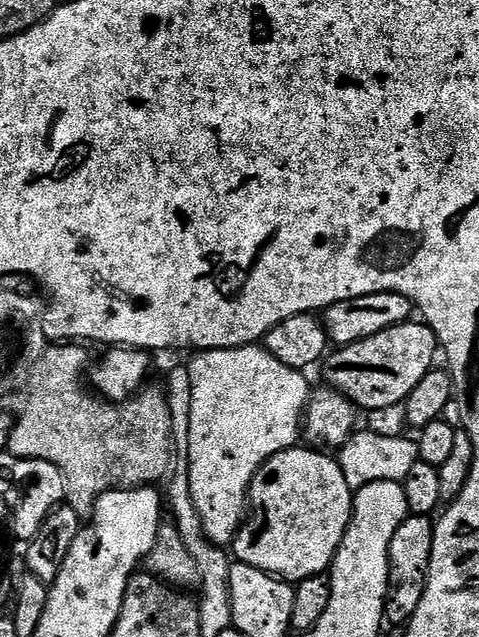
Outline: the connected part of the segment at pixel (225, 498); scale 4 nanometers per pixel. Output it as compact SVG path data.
M254 344L240 346L239 348L227 348L226 350L203 350L192 355L193 362L188 363L191 376L191 428L189 429L189 475L191 476L191 500L195 500L195 508L199 512L199 520L203 520L203 532L214 542L216 546L225 548L236 538L242 522L247 517L247 499L249 497L249 485L253 477L259 472L264 462L269 462L271 456L275 456L284 450L292 450L298 445L303 434L303 419L305 408L309 404L311 385L305 379L306 375L295 368L287 368L280 360L275 360L271 352L264 345Z

